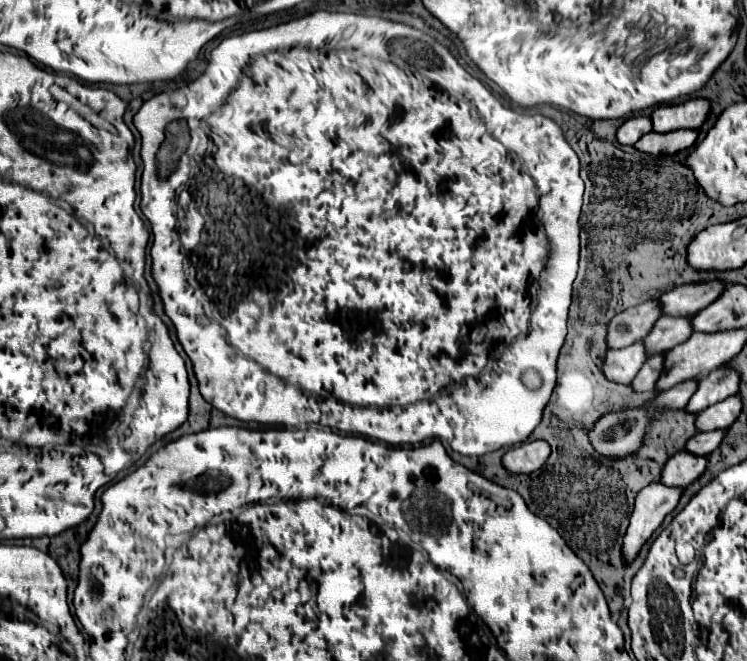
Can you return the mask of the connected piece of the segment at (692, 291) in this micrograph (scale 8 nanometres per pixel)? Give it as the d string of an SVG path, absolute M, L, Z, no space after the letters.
M721 281L675 287L673 291L659 297L661 315L681 315L681 317L695 315L709 303L713 303L721 295L723 287L725 285Z

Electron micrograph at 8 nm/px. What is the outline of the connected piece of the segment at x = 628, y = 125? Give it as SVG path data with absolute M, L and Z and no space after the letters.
M629 117L619 129L617 129L617 141L621 145L635 145L643 135L651 131L649 117Z

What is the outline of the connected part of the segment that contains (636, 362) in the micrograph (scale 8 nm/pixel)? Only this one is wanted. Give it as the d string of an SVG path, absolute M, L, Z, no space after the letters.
M635 343L625 351L607 351L605 363L603 363L603 375L613 383L627 385L633 381L633 377L645 363L645 357L647 355L643 349L643 343Z

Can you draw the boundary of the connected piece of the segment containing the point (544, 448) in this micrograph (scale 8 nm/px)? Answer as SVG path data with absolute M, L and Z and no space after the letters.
M531 441L531 443L523 443L519 447L509 449L503 459L501 465L505 471L519 475L519 473L533 473L537 471L549 457L551 449L545 441Z

